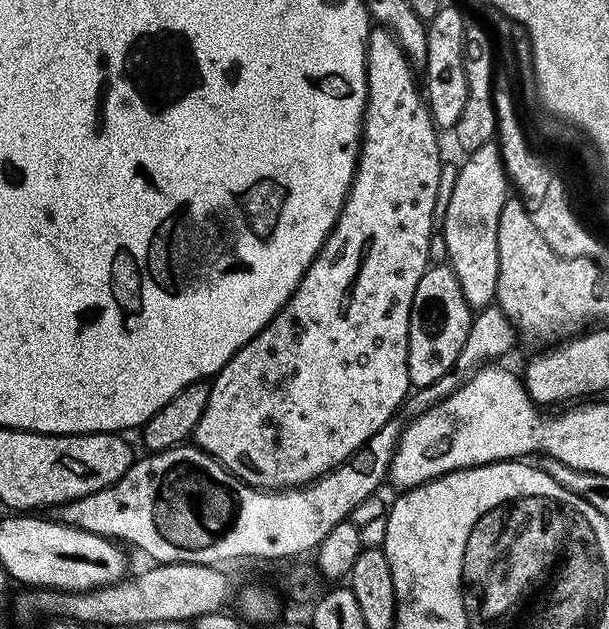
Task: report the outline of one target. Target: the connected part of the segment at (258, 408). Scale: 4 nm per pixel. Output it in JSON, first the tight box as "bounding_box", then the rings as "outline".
{"bounding_box":[192,28,444,490],"outline":[[[385,28],[371,29],[370,39],[366,42],[366,116],[362,123],[358,169],[355,170],[350,190],[346,193],[346,203],[342,205],[338,222],[326,237],[326,243],[304,272],[294,295],[288,299],[282,311],[255,338],[240,347],[232,356],[232,360],[228,360],[228,364],[224,364],[224,368],[213,375],[210,382],[208,408],[204,408],[200,424],[196,424],[192,435],[193,445],[199,446],[205,454],[211,454],[231,474],[249,486],[257,486],[263,490],[284,490],[315,482],[323,474],[336,469],[340,463],[355,457],[365,447],[366,441],[376,432],[380,432],[380,428],[384,428],[389,418],[399,413],[398,410],[411,393],[408,376],[408,328],[412,296],[416,296],[416,284],[420,284],[420,276],[424,276],[426,267],[432,262],[430,237],[436,234],[433,212],[444,161],[442,150],[438,147],[439,131],[434,125],[434,117],[430,114],[430,107],[420,89],[419,79],[417,82],[414,77],[416,71],[406,58],[406,53],[400,48],[397,36]]]}

